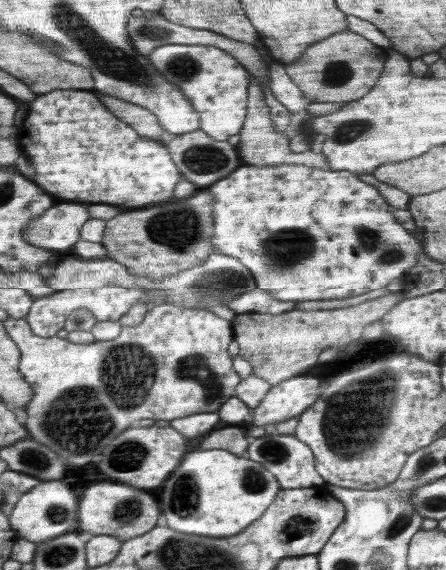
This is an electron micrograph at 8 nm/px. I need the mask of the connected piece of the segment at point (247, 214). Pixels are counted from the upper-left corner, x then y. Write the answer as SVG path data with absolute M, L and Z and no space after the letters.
M241 163L239 167L215 181L208 191L213 193L213 236L211 243L219 253L231 255L239 260L255 277L256 287L267 291L273 299L277 301L317 301L321 299L345 299L369 291L378 290L385 287L393 279L403 277L407 271L417 264L417 254L422 249L419 242L412 232L407 231L393 216L392 206L381 197L377 187L361 181L353 171L341 170L331 171L331 169L307 167L303 164L277 164L277 165L249 165Z

